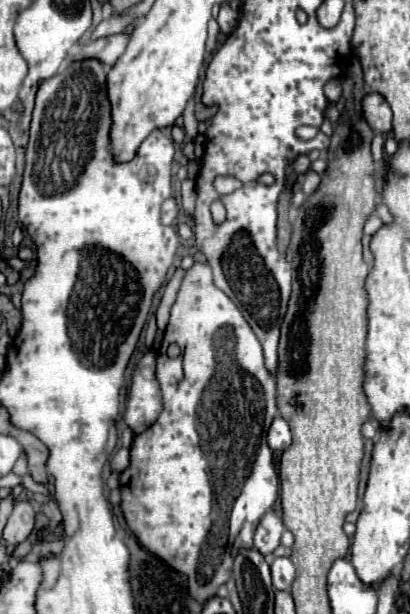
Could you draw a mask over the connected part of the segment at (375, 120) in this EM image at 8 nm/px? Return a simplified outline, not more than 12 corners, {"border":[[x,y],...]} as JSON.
{"border":[[380,94],[362,98],[364,120],[374,132],[392,130],[392,110]]}

